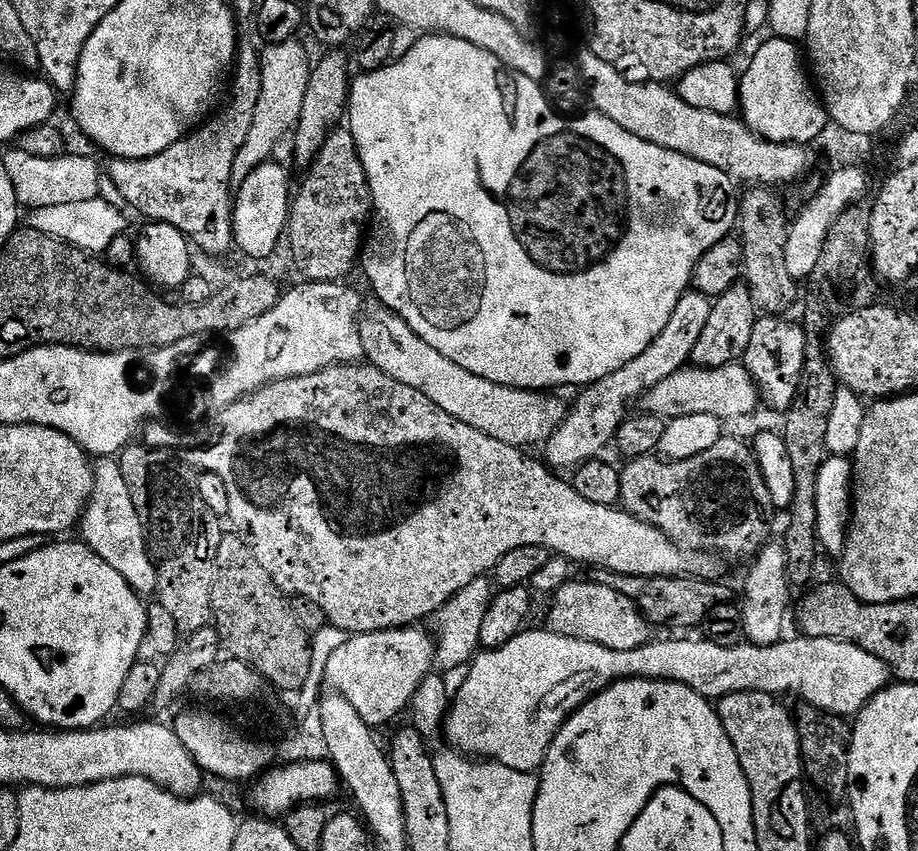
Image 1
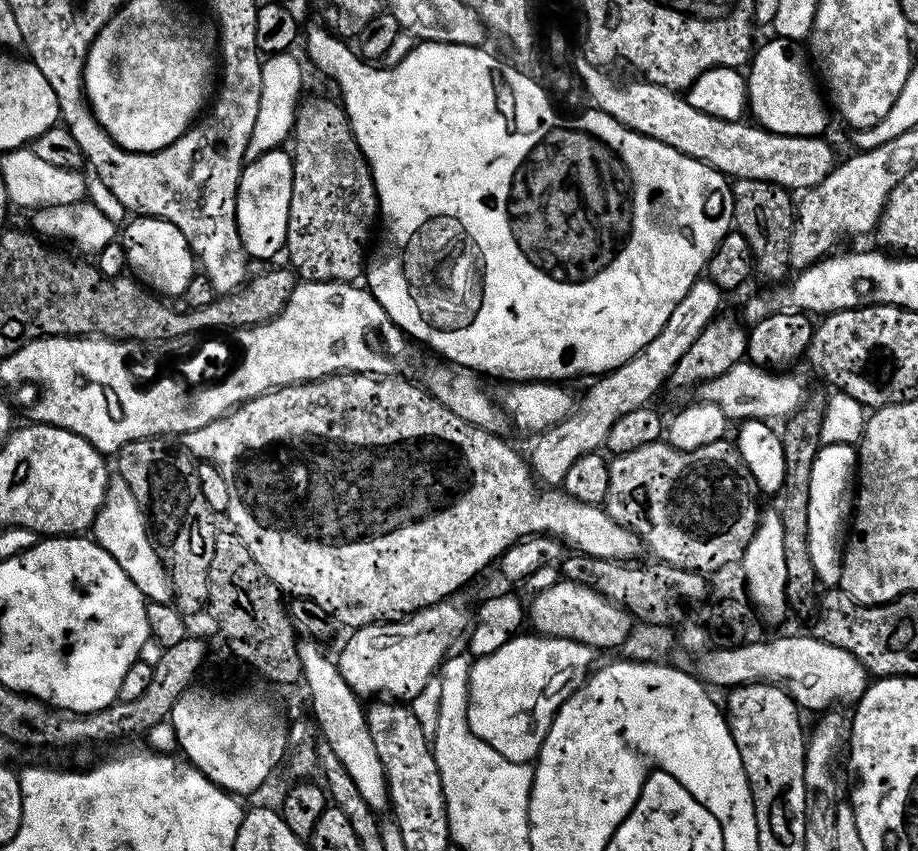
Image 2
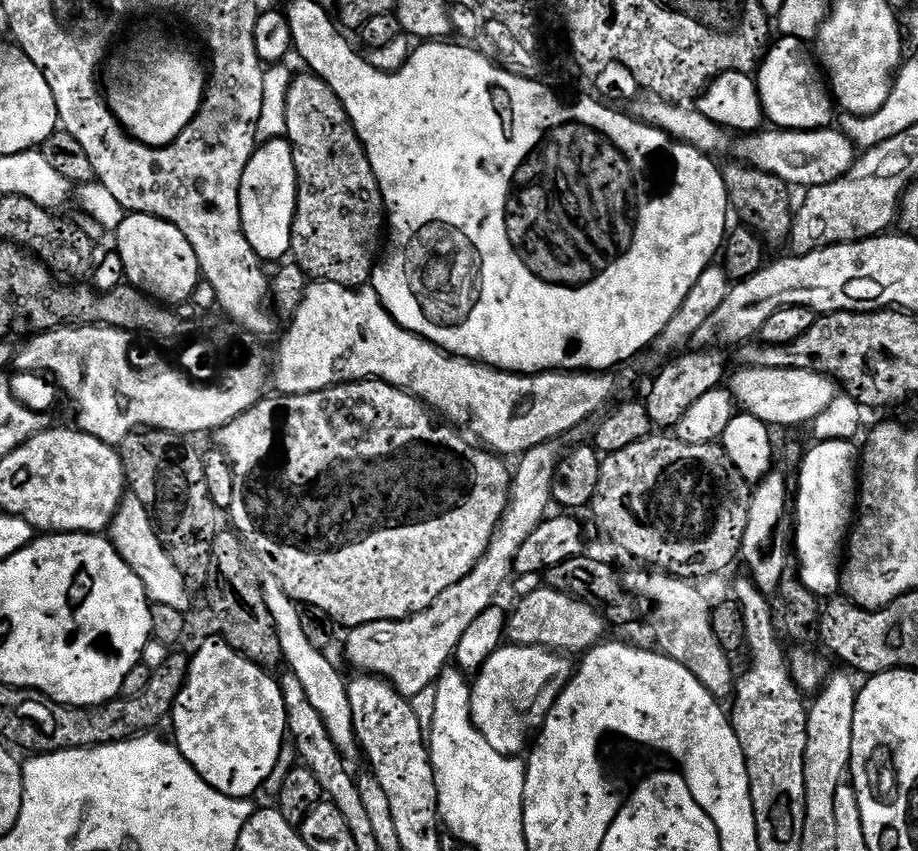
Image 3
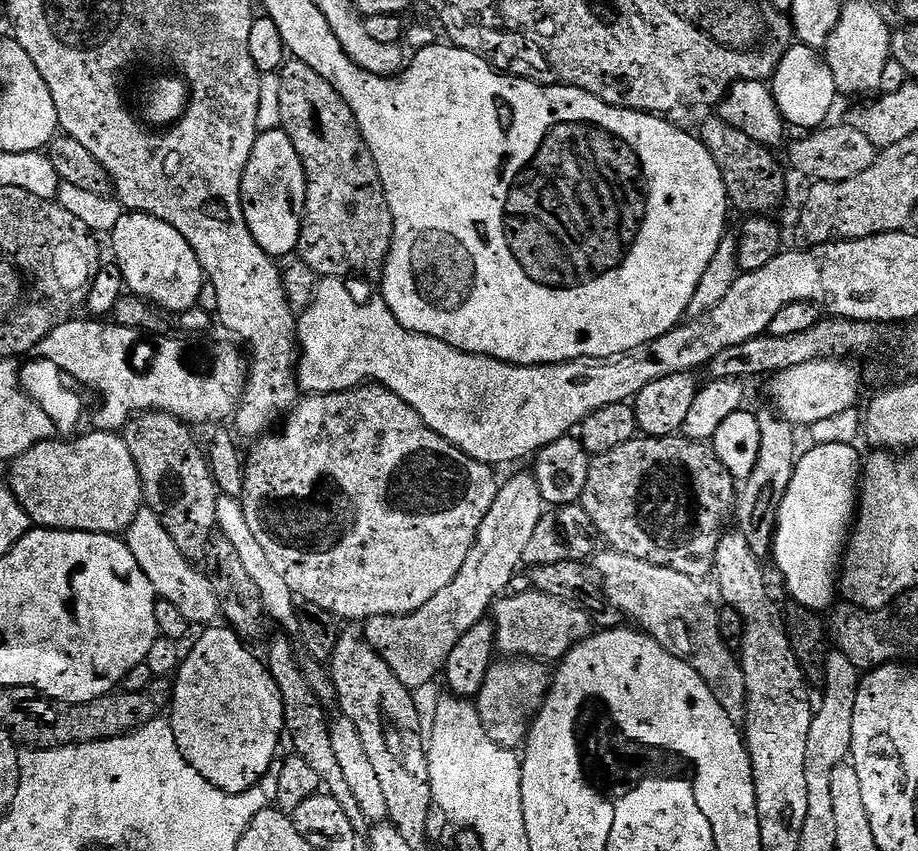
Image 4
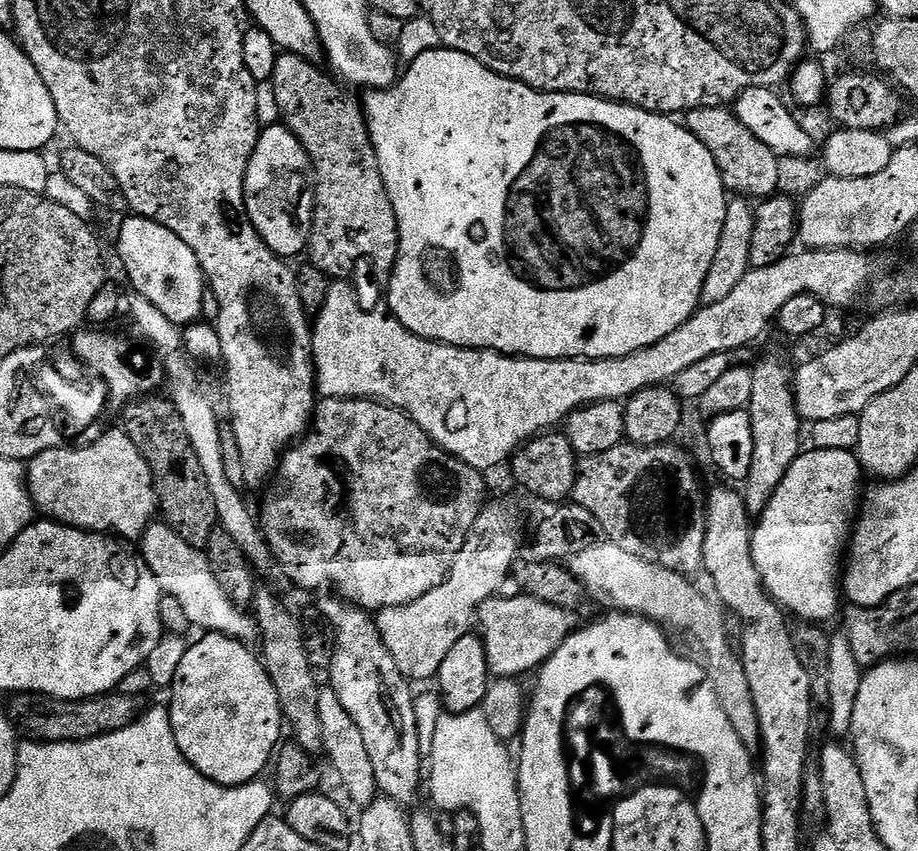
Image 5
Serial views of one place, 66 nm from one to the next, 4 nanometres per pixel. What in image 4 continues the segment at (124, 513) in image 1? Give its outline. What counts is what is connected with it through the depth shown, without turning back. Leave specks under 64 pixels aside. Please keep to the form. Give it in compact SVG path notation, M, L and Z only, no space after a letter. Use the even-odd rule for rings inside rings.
M146 506L141 507L132 525L126 529L126 545L157 597L172 602L182 612L183 618L188 620L189 625L212 626L217 623L220 603L214 594L212 583L201 569L200 572L196 569L199 567L193 561L184 557L178 546L174 546L174 540L166 534L160 519Z

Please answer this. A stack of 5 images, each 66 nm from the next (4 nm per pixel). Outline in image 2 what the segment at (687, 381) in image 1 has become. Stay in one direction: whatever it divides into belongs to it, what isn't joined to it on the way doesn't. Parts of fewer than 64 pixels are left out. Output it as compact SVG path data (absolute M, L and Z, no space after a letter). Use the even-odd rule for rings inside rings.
M745 362L734 366L734 370L722 374L720 378L714 378L710 382L700 385L698 395L703 403L718 406L727 414L729 421L776 422L776 419L779 421L781 418L790 418L806 403L803 382L788 375L792 374L777 374L767 368L760 368L757 364Z

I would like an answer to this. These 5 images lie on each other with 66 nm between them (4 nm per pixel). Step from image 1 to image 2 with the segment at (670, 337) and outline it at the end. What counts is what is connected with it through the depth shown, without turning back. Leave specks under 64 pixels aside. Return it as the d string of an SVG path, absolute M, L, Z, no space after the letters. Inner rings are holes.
M697 280L690 294L686 294L686 298L678 302L678 310L670 314L670 322L666 322L662 334L658 334L658 338L654 338L654 342L650 342L650 346L642 350L642 354L630 358L626 366L599 377L593 383L596 385L581 400L579 397L570 415L537 439L540 441L532 456L530 455L530 467L537 481L549 489L559 489L578 458L597 455L607 445L610 430L614 430L621 418L626 418L626 414L639 408L649 407L653 403L652 399L663 390L664 384L666 388L671 381L678 362L682 362L683 356L690 351L690 346L694 346L694 342L702 338L702 330L706 330L706 326L710 326L710 322L721 315L723 308L720 307L724 300L725 293L712 280Z

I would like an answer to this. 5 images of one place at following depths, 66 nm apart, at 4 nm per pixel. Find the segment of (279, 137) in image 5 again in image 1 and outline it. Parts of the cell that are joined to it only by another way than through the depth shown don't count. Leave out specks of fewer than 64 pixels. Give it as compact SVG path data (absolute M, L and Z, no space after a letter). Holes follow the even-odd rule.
M275 162L264 163L252 174L240 189L234 192L232 209L232 239L252 260L264 260L279 244L288 227L290 215L290 188L288 172Z

